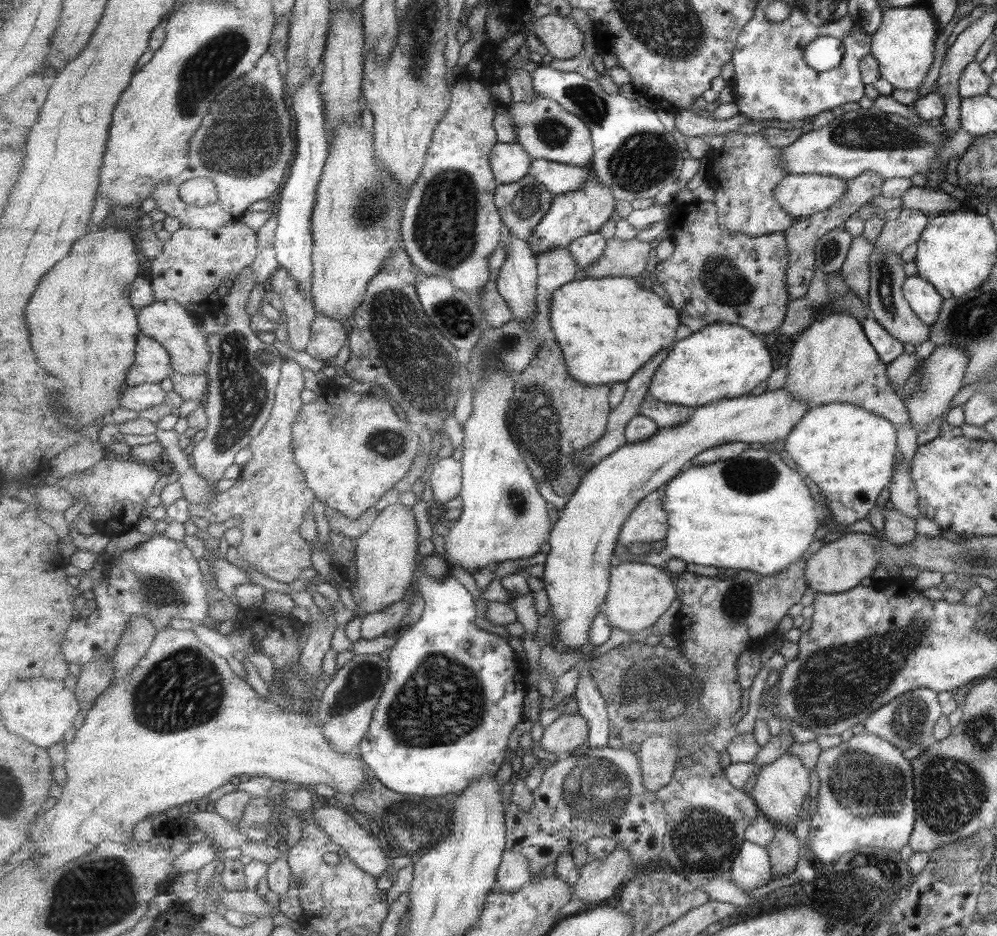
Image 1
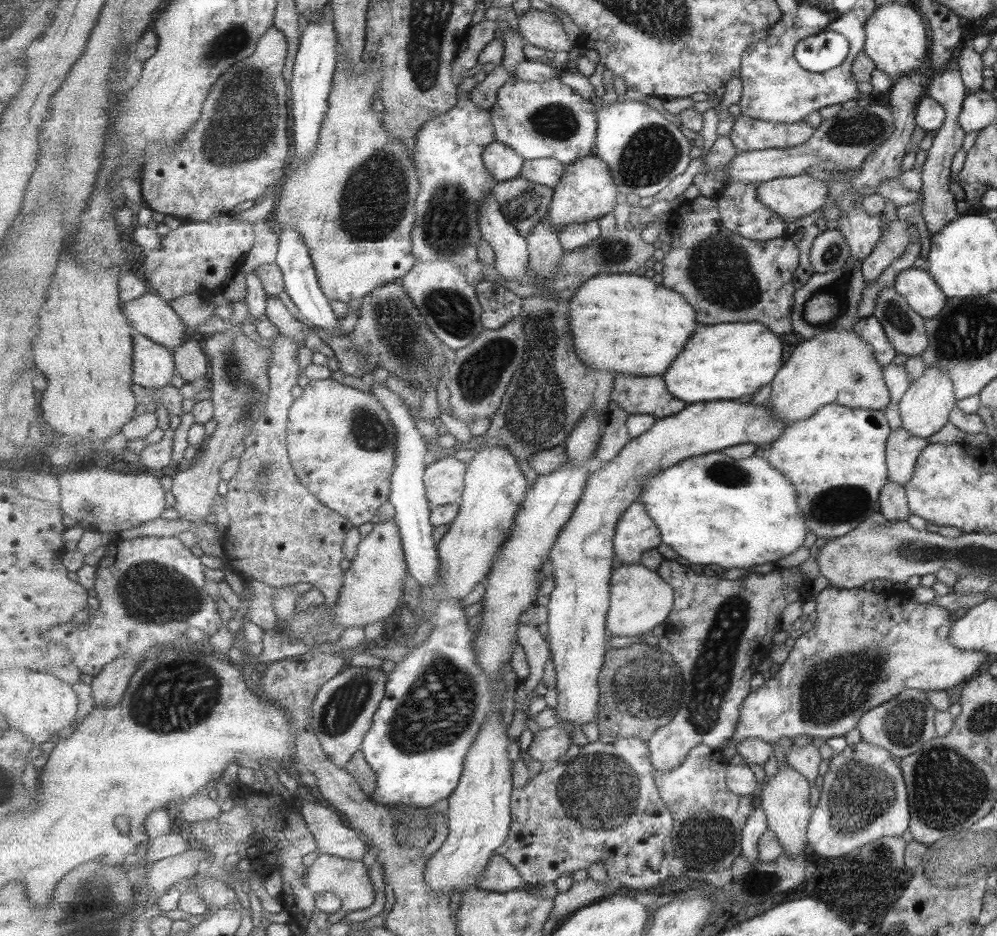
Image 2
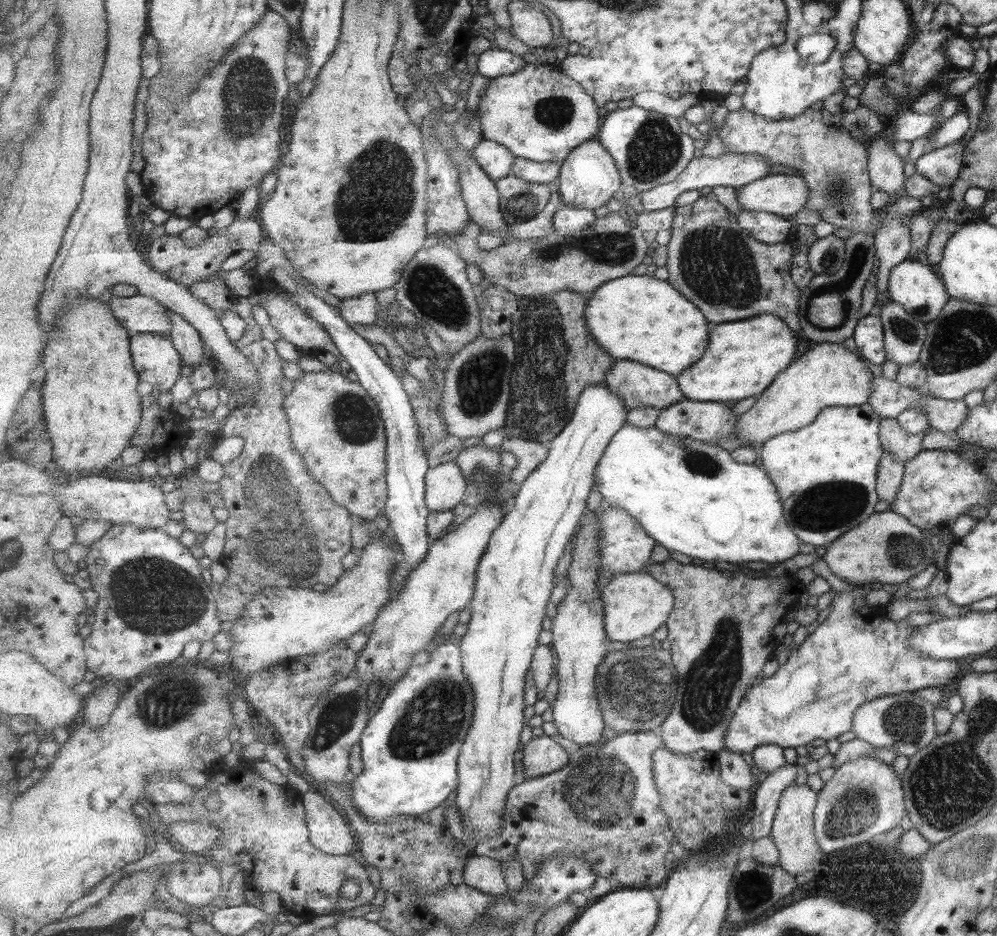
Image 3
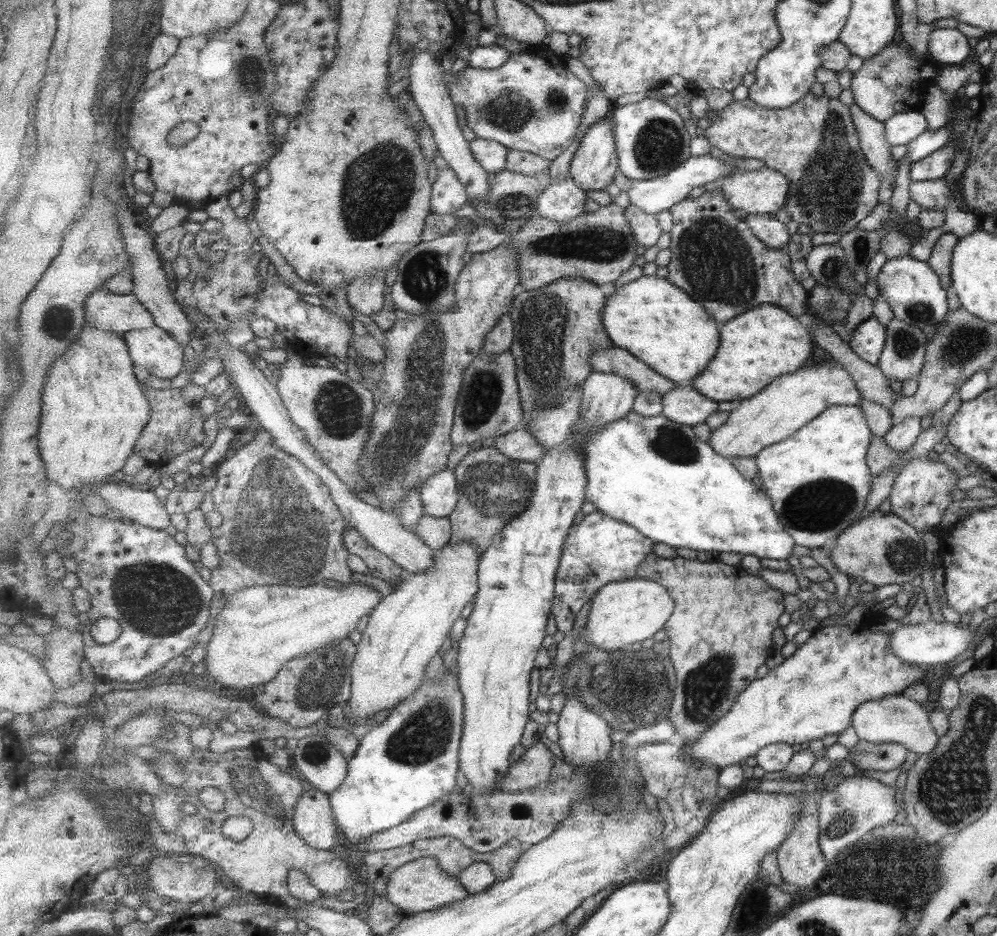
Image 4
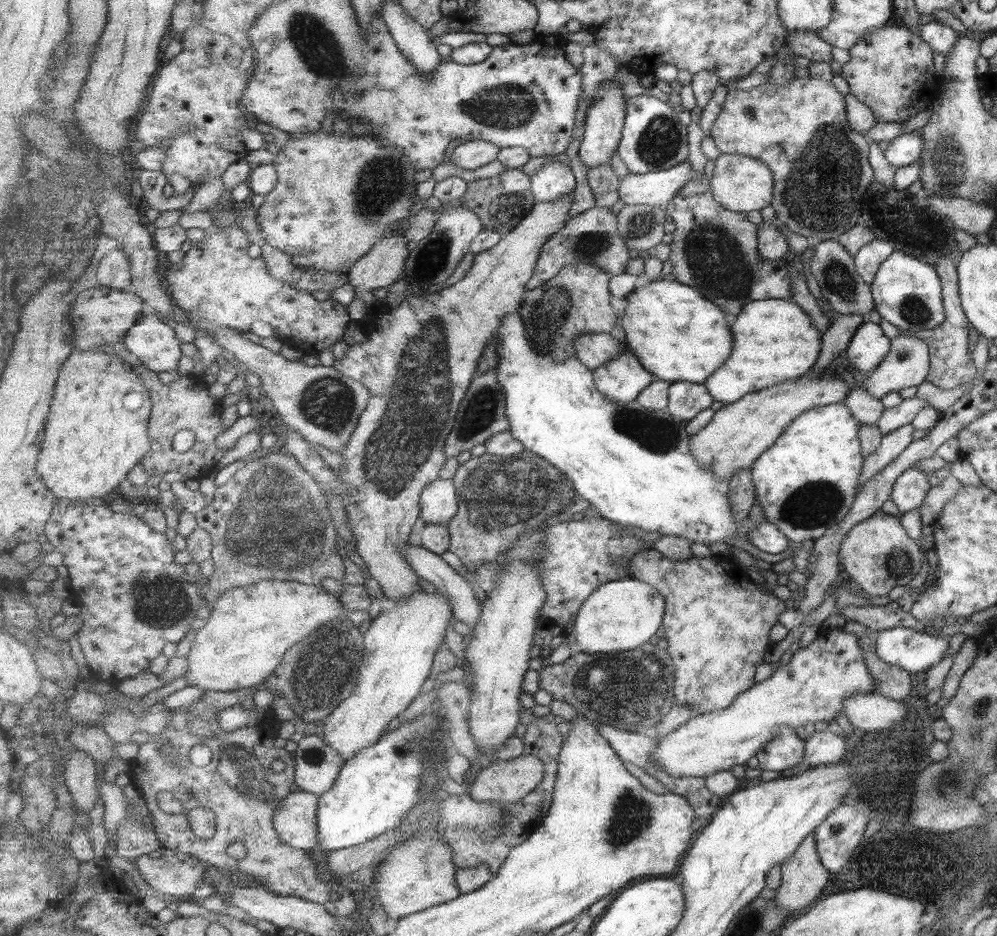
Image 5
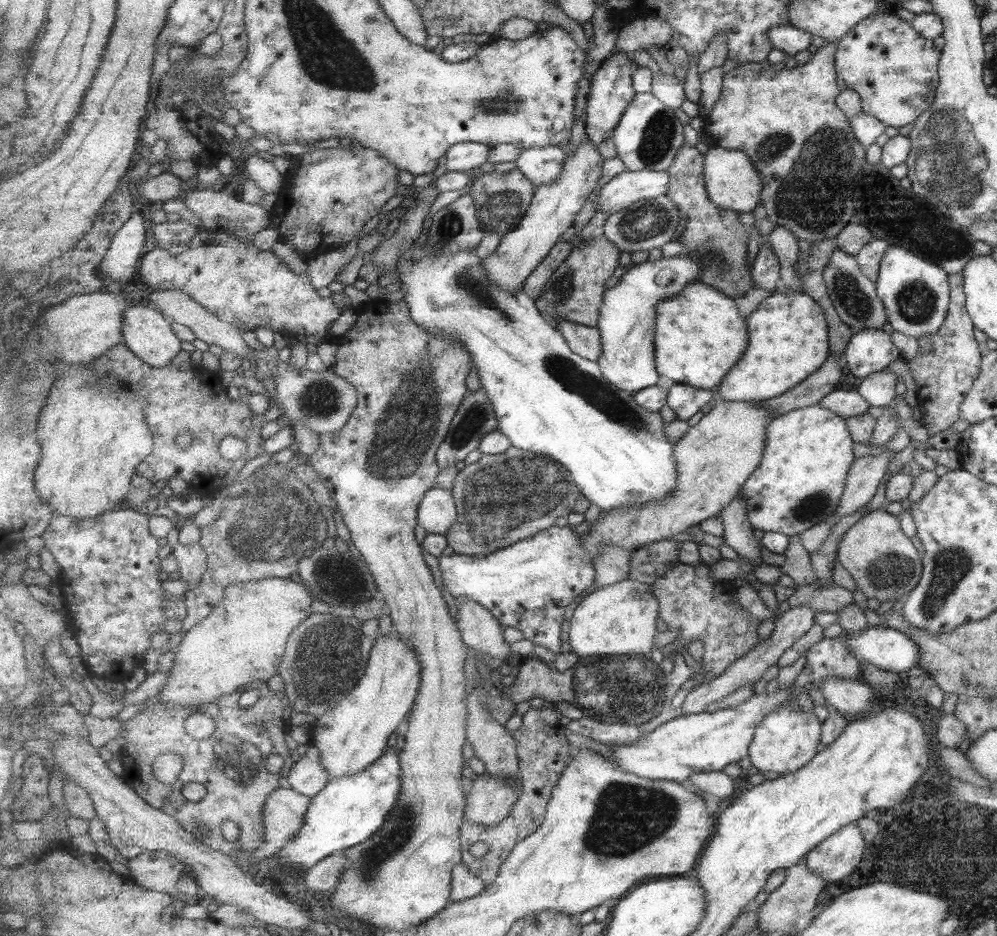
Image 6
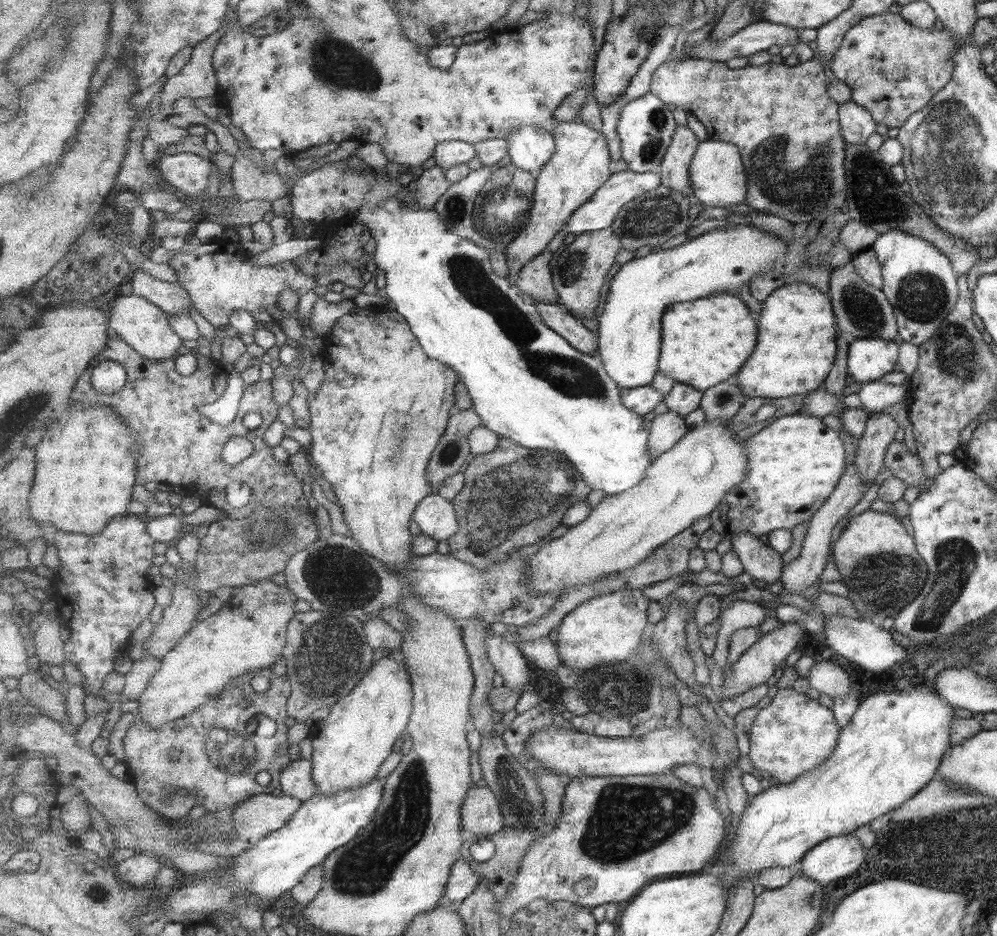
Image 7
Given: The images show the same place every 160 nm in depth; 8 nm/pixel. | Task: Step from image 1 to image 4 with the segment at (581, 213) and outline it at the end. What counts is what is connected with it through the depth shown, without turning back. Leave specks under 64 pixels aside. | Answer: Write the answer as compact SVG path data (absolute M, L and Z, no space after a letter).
M605 118L595 123L582 140L572 162L571 179L587 193L605 190L613 184L617 170L620 170L620 154L616 123Z

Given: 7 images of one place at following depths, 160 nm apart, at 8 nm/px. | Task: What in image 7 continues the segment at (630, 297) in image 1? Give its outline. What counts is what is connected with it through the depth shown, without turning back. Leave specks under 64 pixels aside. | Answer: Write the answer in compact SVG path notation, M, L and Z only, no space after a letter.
M714 294L691 302L673 303L663 318L660 372L701 392L739 374L757 348L759 326L739 294Z

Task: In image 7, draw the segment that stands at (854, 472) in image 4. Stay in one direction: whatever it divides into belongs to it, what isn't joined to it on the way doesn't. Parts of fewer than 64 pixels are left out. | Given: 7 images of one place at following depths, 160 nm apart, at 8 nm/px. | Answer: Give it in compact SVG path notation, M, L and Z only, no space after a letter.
M797 412L778 418L771 426L763 429L760 433L757 433L746 441L744 446L746 453L748 454L748 471L745 475L745 480L740 482L737 486L734 486L726 495L725 498L717 505L717 508L712 513L712 530L716 531L723 538L728 538L729 541L733 541L733 535L735 533L750 533L757 538L767 537L775 530L792 530L795 526L800 525L801 522L810 520L816 510L824 504L832 490L836 488L837 481L840 480L840 476L844 470L844 447L843 442L839 437L837 431L833 431L829 427L826 427L820 418L811 414L799 414Z

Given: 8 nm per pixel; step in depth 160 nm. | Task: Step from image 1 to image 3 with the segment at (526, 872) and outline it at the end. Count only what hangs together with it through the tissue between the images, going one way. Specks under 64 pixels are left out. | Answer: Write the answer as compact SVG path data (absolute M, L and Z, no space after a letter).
M474 854L468 860L465 883L485 894L499 897L511 892L505 882L503 861Z

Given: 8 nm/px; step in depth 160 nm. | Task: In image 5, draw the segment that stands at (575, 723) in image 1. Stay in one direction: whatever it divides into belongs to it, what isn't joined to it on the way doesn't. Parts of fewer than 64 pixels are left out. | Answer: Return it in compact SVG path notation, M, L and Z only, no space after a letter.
M523 754L511 760L493 762L490 767L476 770L475 781L468 786L467 793L477 803L499 803L503 807L511 808L541 784L545 769L544 762L534 754L531 756Z

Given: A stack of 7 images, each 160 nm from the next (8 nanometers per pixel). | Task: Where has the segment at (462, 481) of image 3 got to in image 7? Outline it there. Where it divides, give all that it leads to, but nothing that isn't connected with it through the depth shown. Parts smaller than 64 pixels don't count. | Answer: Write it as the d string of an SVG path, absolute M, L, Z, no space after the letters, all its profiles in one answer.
M439 494L429 495L420 502L413 521L426 536L435 541L449 541L460 531L460 521L453 501Z

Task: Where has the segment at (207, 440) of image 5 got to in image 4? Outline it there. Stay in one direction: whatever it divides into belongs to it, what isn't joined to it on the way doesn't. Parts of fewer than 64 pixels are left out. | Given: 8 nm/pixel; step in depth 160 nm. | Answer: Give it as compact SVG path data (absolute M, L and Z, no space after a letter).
M143 384L145 396L152 406L152 420L148 422L140 441L136 444L135 453L147 463L161 466L181 456L183 452L201 446L207 440L205 434L206 416L197 403L187 402L183 392L178 388L153 389Z

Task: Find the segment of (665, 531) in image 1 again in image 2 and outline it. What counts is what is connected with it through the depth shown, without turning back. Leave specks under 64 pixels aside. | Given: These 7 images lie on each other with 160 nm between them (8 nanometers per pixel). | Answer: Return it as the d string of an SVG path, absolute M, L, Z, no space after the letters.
M637 500L626 511L614 538L616 557L622 565L641 565L641 558L647 550L663 544L661 531L655 520L649 517L644 504Z

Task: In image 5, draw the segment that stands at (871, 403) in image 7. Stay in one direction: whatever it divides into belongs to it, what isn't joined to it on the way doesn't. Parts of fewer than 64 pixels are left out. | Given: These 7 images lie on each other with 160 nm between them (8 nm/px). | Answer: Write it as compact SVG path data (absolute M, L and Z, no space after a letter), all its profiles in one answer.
M901 332L890 339L891 345L888 354L879 365L863 377L862 388L873 398L880 399L889 392L898 392L902 388L919 386L928 374L928 346L922 341L921 336Z

